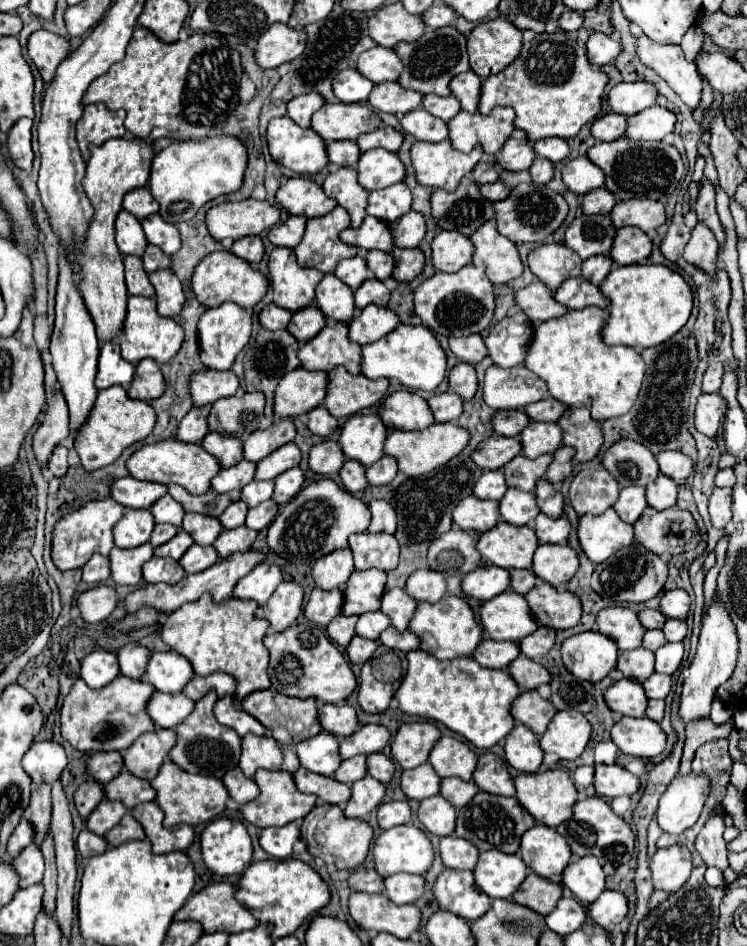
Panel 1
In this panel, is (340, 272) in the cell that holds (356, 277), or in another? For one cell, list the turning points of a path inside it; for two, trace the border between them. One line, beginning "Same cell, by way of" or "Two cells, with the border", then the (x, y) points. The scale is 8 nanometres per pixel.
Same cell, by way of (358, 275), (356, 265)

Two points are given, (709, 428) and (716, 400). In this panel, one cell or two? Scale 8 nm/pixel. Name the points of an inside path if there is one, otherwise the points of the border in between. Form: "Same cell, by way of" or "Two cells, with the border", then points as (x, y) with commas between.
Same cell, by way of (714, 414)

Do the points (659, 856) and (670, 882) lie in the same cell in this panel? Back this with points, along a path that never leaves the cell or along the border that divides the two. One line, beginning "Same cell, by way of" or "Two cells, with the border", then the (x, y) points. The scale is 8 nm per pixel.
Same cell, by way of (667, 868)

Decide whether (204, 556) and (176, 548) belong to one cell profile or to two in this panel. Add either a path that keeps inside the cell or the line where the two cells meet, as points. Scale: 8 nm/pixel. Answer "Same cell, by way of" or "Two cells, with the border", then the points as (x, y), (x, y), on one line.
Two cells, with the border (178, 561), (182, 558), (182, 555), (184, 555), (184, 553), (186, 553), (186, 551), (194, 544)

